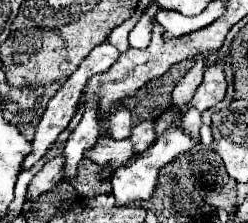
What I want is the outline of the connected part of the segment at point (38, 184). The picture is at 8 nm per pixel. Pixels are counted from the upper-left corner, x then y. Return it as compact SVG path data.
M56 156L56 158L52 158L52 160L48 160L48 162L44 164L44 168L42 168L40 172L36 172L34 178L30 180L24 202L30 202L32 198L38 198L38 196L42 196L44 192L52 190L54 184L62 180L62 174L60 174L62 164L64 164L64 158L62 158L62 156Z

